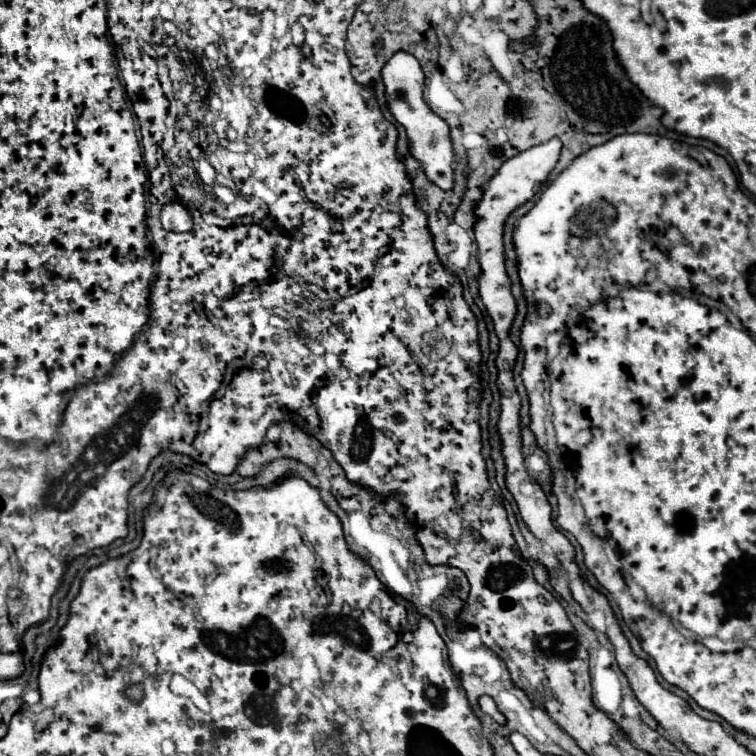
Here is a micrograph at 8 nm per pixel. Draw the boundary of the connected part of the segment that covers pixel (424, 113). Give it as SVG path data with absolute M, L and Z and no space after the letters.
M397 51L393 57L385 63L381 69L381 77L385 83L385 101L387 109L391 115L405 127L407 139L409 139L409 153L421 163L423 173L441 189L451 189L453 187L453 147L449 139L449 125L437 117L429 105L423 101L423 71L419 61L407 53L407 51Z

